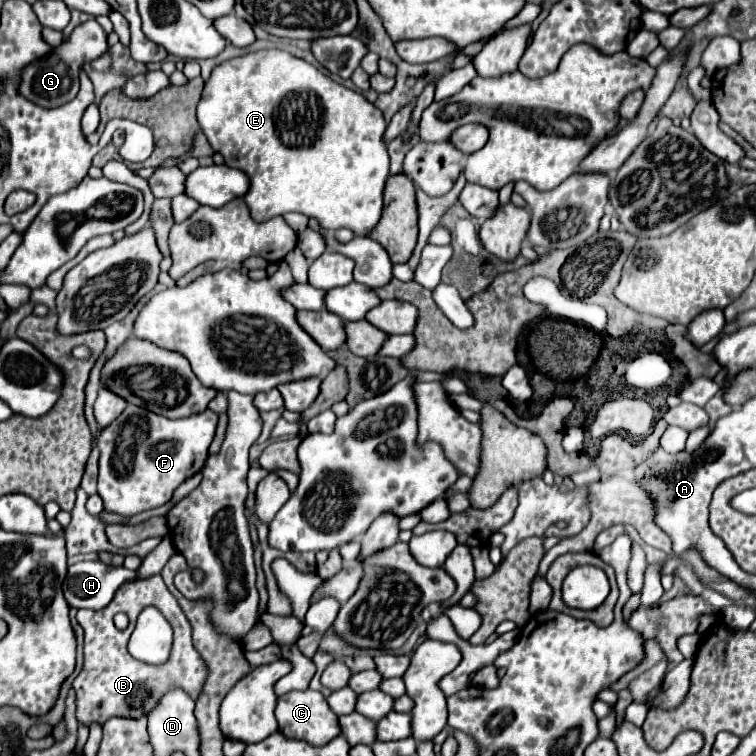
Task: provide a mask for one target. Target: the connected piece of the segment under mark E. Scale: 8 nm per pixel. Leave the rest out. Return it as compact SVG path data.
M262 49L220 63L204 85L198 103L198 123L212 151L220 153L228 167L248 175L250 187L244 201L258 223L290 211L314 217L328 231L348 227L356 235L366 235L378 223L382 191L390 171L382 111L304 59L280 49Z

